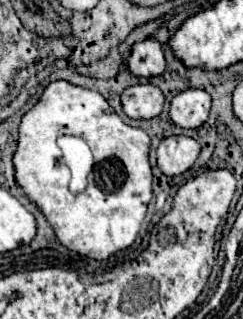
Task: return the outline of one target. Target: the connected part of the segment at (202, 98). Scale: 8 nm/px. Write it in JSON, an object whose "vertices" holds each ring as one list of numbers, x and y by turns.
{"vertices":[[186,89,170,101,170,119,176,127,198,129,210,115,210,95,204,89]]}

